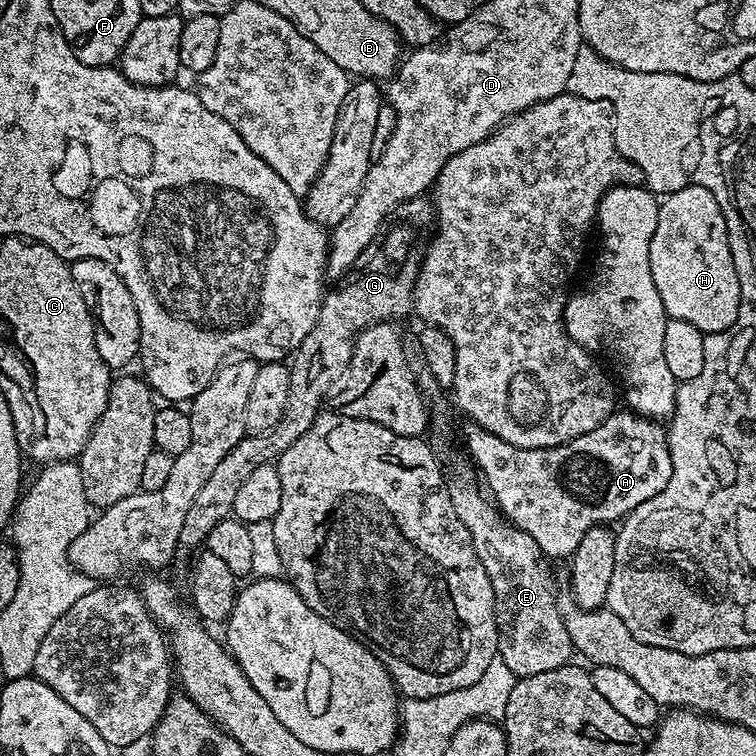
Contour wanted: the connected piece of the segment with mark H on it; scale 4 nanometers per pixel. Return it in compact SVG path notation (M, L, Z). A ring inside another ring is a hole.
M686 185L682 190L667 193L660 200L658 227L650 238L650 274L654 274L654 286L658 286L658 298L673 320L690 322L702 333L724 332L738 318L740 292L739 278L727 241L726 220L718 202L710 190L700 185Z

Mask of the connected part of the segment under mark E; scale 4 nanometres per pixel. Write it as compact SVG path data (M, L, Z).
M456 468L450 472L448 493L450 502L454 502L454 514L458 514L466 530L470 530L478 562L486 566L486 578L490 578L490 586L494 586L494 610L500 631L498 658L506 662L518 678L558 670L573 659L574 649L570 634L566 632L566 622L560 616L557 593L552 593L552 584L540 565L540 548L530 534L515 528L500 513L491 495L482 490L477 473L468 468Z

